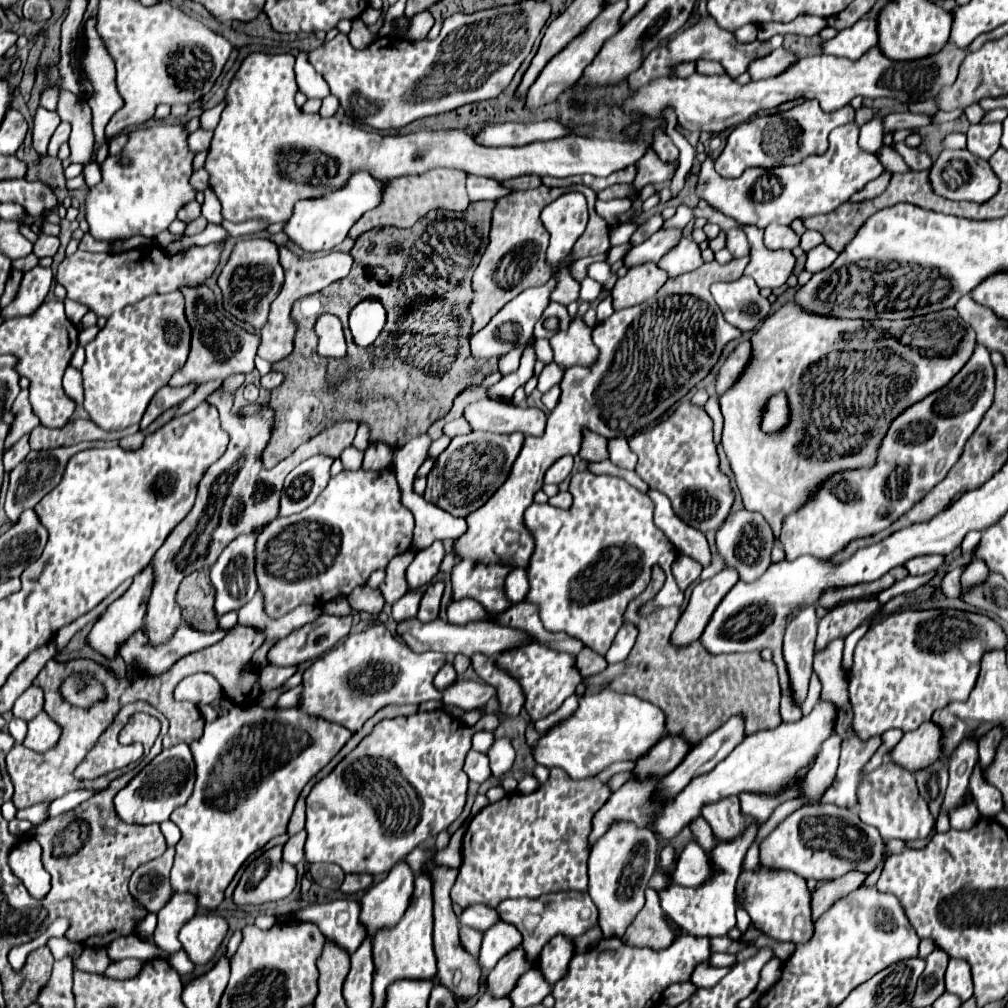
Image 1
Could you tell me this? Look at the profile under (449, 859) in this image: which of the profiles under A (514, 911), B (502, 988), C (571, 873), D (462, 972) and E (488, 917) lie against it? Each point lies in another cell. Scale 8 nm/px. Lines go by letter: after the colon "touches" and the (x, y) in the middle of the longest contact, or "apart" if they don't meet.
A: apart
B: apart
C: touches (461, 847)
D: touches (443, 865)
E: apart

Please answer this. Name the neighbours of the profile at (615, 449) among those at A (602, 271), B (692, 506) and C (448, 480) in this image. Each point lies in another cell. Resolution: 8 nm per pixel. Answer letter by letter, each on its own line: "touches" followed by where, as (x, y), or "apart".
A: apart
B: touches (634, 452)
C: apart

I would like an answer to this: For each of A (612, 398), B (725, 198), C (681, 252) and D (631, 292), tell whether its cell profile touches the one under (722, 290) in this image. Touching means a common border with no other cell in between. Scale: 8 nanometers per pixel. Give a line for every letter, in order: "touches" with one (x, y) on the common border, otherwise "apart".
A: touches (719, 306)
B: apart
C: apart
D: apart

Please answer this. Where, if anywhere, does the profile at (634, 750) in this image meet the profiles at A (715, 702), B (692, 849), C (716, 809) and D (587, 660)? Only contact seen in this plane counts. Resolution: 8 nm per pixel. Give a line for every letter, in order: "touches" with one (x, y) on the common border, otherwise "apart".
A: touches (637, 697)
B: apart
C: apart
D: apart

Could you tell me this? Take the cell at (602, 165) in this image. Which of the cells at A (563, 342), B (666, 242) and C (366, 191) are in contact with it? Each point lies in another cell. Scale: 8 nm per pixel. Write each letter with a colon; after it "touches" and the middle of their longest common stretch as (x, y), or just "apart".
A: apart
B: apart
C: touches (334, 190)

